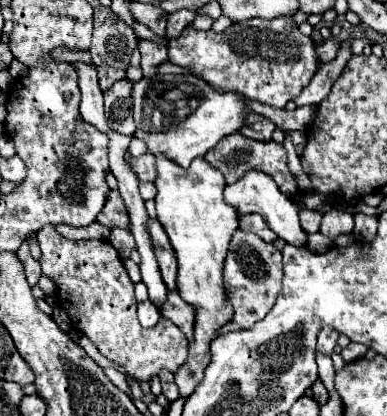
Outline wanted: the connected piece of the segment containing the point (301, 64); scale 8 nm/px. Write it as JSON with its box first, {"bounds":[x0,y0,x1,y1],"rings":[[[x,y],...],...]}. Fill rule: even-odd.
{"bounds":[169,16,317,108],"rings":[[[279,16],[277,20],[259,20],[251,18],[245,22],[231,24],[225,32],[197,32],[195,28],[187,26],[183,34],[175,40],[169,40],[169,62],[183,66],[203,78],[209,84],[237,90],[253,100],[259,100],[263,104],[285,108],[285,104],[301,94],[301,90],[311,82],[311,78],[317,72],[317,54],[313,40],[299,32],[299,26],[295,24],[293,16]]]}

